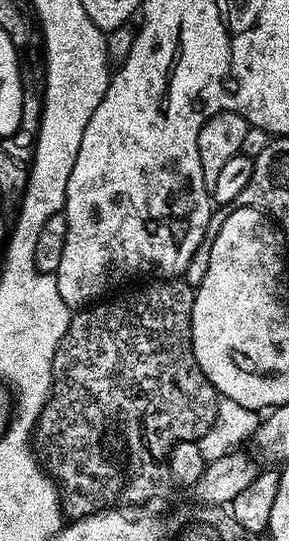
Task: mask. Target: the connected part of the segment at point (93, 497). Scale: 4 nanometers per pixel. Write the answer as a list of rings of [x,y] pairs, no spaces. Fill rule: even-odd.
[[[156,278],[151,283],[152,290],[142,296],[135,296],[131,290],[123,293],[130,302],[130,314],[126,318],[128,326],[114,330],[114,338],[104,336],[104,332],[100,332],[100,338],[86,338],[86,328],[94,322],[94,316],[87,316],[83,310],[77,311],[68,323],[68,333],[64,335],[56,357],[52,359],[52,391],[36,424],[34,448],[44,471],[60,489],[65,513],[99,512],[112,508],[112,500],[135,500],[142,504],[146,498],[165,491],[166,486],[156,489],[156,486],[148,488],[144,484],[144,454],[136,438],[136,426],[142,426],[142,414],[150,414],[150,418],[162,416],[154,414],[154,410],[180,414],[180,420],[172,424],[176,428],[174,434],[184,434],[186,424],[178,422],[192,422],[192,430],[203,435],[214,426],[218,393],[206,374],[202,374],[192,349],[192,307],[196,297],[193,285],[184,278],[182,286],[185,288],[178,288],[178,278]],[[134,382],[148,382],[148,392],[140,392],[140,384],[134,390]]]

